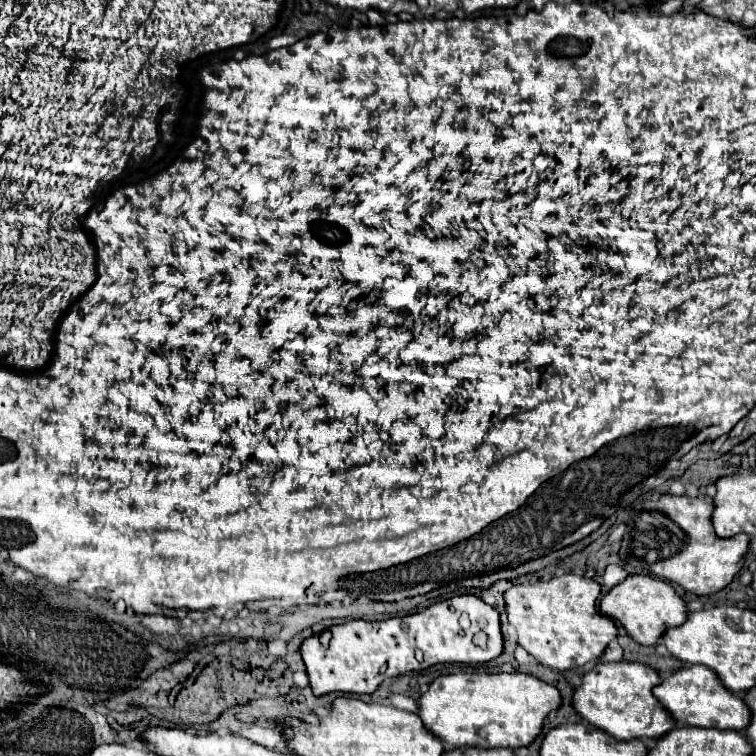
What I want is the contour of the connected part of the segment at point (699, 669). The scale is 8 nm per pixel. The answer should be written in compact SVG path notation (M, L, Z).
M688 665L674 671L662 683L654 687L654 697L664 705L664 709L672 715L680 725L696 725L696 727L716 727L716 729L734 729L742 731L750 721L750 711L746 703L730 693L718 677L702 665Z

